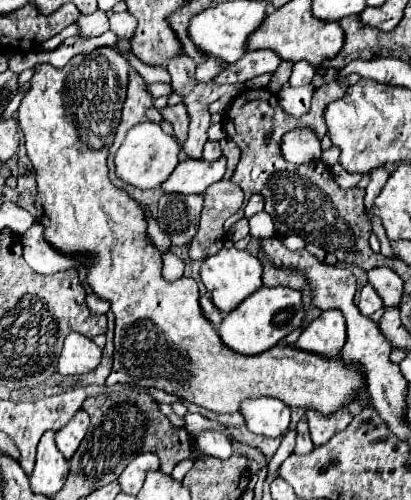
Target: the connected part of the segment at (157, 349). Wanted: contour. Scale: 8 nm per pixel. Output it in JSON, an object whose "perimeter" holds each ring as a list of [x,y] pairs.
{"perimeter":[[[101,47],[101,49],[95,49],[91,55],[77,55],[73,57],[63,69],[55,69],[51,65],[37,65],[35,67],[37,73],[33,75],[31,79],[31,91],[23,97],[21,105],[19,105],[19,111],[17,111],[17,121],[19,121],[19,127],[23,131],[23,137],[25,137],[25,147],[27,147],[27,157],[31,159],[31,165],[35,169],[35,175],[37,175],[37,199],[35,199],[35,207],[37,207],[37,221],[45,227],[45,241],[55,245],[55,249],[59,253],[67,253],[67,255],[79,255],[81,259],[89,261],[85,265],[87,269],[87,283],[89,287],[93,289],[93,293],[105,301],[111,303],[111,311],[115,315],[115,363],[113,363],[113,369],[111,369],[111,375],[107,377],[107,385],[115,385],[115,383],[129,383],[129,385],[139,385],[139,387],[155,387],[155,389],[163,389],[167,393],[173,393],[181,399],[187,399],[191,403],[197,403],[199,407],[205,407],[209,411],[215,411],[215,413],[235,413],[239,411],[239,403],[243,399],[251,399],[251,397],[275,397],[275,399],[281,399],[283,403],[291,405],[291,407],[303,407],[303,409],[317,409],[325,415],[333,413],[335,409],[339,407],[349,407],[351,403],[355,403],[355,391],[359,389],[365,389],[365,379],[363,375],[353,369],[353,367],[345,367],[343,361],[339,357],[335,359],[327,359],[327,357],[319,357],[319,355],[313,355],[313,353],[305,353],[297,347],[287,347],[287,345],[275,345],[273,349],[267,349],[265,353],[259,353],[259,355],[239,355],[231,349],[227,349],[221,339],[219,339],[219,333],[217,329],[205,319],[201,307],[199,307],[199,291],[197,291],[197,283],[189,277],[181,277],[173,283],[165,281],[161,277],[161,255],[159,255],[159,249],[149,241],[149,235],[147,235],[147,219],[145,219],[145,209],[133,201],[125,191],[117,189],[109,177],[107,177],[107,153],[109,153],[109,147],[113,145],[113,137],[115,137],[115,129],[119,125],[119,119],[121,119],[121,105],[125,101],[125,93],[127,93],[127,77],[129,77],[129,63],[127,59],[117,51],[117,49],[109,49],[109,47]]]}

